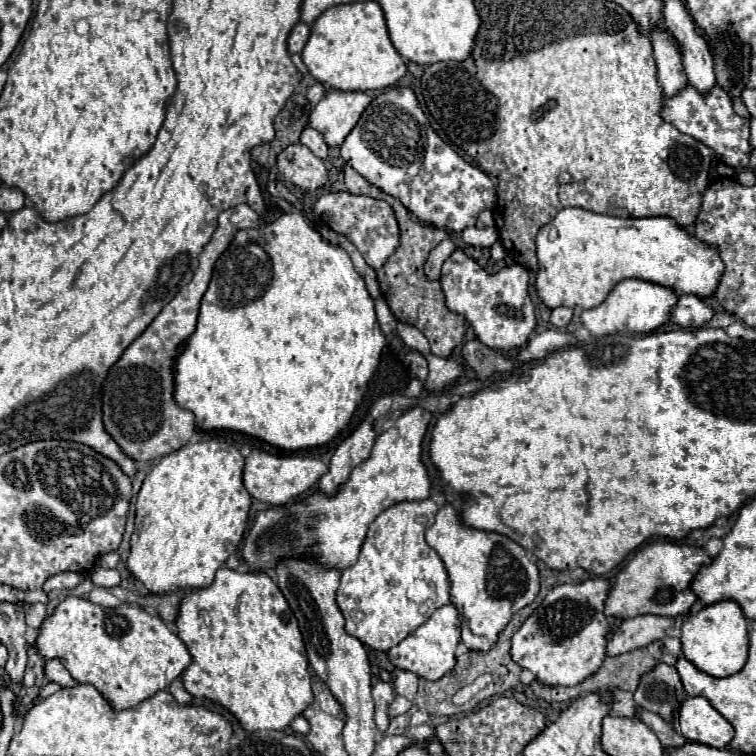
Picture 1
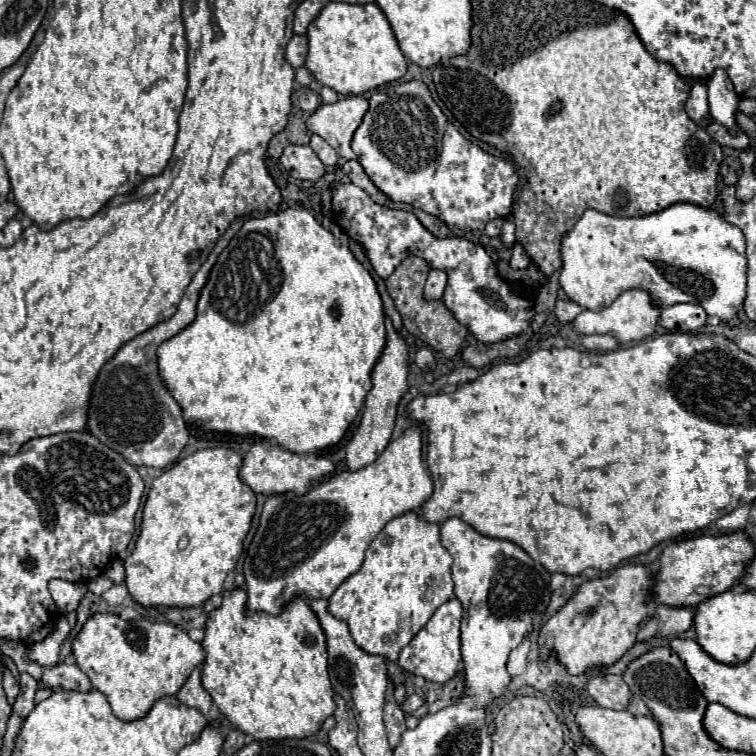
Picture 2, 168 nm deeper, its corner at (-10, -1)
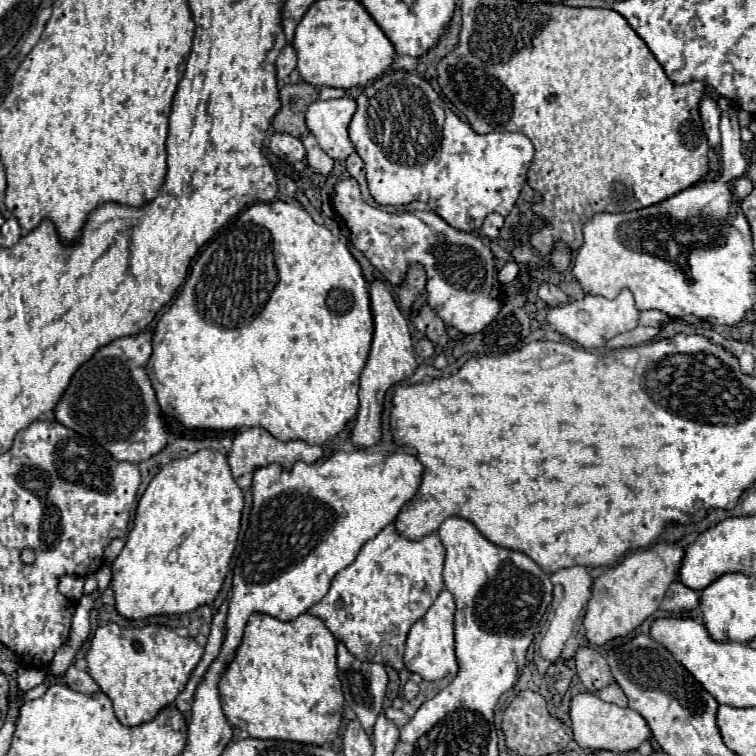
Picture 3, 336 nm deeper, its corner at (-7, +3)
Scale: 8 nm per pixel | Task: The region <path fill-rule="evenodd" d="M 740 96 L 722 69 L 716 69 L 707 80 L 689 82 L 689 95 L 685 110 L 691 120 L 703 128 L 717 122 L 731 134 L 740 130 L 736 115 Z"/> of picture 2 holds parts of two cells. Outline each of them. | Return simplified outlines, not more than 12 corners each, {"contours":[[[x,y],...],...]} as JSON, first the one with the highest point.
{"contours":[[[722,69],[705,80],[712,120],[740,130],[740,96]],[[705,81],[689,82],[684,108],[691,120],[707,128],[708,111]]]}

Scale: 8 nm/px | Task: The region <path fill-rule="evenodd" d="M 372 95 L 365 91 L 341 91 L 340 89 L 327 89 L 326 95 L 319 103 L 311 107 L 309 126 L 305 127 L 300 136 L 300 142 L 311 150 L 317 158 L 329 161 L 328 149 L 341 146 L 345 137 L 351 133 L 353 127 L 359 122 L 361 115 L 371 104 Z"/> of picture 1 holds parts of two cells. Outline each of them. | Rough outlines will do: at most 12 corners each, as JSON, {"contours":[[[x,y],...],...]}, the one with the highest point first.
{"contours":[[[327,89],[309,126],[340,147],[371,101],[365,91]],[[305,127],[300,142],[317,158],[329,161],[327,142],[314,127]]]}

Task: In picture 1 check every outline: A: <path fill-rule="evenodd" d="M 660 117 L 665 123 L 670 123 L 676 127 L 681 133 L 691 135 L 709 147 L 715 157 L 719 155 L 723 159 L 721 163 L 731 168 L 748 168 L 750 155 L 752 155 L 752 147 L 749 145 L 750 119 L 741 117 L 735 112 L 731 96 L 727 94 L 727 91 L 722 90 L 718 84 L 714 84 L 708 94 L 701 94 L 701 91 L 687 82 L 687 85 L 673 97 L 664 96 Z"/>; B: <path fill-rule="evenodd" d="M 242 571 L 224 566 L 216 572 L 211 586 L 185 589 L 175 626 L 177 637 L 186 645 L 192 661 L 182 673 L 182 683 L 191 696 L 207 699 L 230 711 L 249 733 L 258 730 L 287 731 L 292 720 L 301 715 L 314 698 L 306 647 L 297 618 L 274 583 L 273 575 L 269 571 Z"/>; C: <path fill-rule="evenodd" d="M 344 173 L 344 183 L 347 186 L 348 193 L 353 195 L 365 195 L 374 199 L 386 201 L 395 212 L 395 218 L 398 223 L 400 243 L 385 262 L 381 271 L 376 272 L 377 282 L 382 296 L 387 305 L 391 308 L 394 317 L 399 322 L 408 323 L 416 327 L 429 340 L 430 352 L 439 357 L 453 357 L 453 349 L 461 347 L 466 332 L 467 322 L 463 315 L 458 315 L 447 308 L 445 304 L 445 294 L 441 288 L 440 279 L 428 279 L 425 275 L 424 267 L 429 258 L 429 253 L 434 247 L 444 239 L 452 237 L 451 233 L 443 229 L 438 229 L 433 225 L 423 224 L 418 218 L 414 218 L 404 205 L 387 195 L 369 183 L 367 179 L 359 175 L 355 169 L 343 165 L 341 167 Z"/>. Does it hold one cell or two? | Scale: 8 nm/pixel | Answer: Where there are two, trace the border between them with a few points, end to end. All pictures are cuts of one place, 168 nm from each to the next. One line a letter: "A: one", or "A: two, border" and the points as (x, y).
A: one
B: one
C: one

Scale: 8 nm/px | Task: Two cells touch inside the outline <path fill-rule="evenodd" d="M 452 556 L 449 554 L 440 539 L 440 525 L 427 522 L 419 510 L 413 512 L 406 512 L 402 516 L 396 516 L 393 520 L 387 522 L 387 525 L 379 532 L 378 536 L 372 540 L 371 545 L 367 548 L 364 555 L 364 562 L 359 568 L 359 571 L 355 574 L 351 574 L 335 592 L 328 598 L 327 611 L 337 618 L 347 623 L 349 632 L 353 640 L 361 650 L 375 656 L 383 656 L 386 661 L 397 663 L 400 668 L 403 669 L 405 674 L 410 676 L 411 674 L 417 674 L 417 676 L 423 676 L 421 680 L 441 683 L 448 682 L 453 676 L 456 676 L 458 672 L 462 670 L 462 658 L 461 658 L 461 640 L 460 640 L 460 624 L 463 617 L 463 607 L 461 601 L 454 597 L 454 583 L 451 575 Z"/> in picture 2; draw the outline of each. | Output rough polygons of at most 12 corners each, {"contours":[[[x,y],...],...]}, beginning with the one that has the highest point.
{"contours":[[[387,522],[328,598],[361,650],[396,663],[454,598],[440,525]],[[447,600],[401,650],[405,674],[448,682],[462,670],[463,607]]]}

